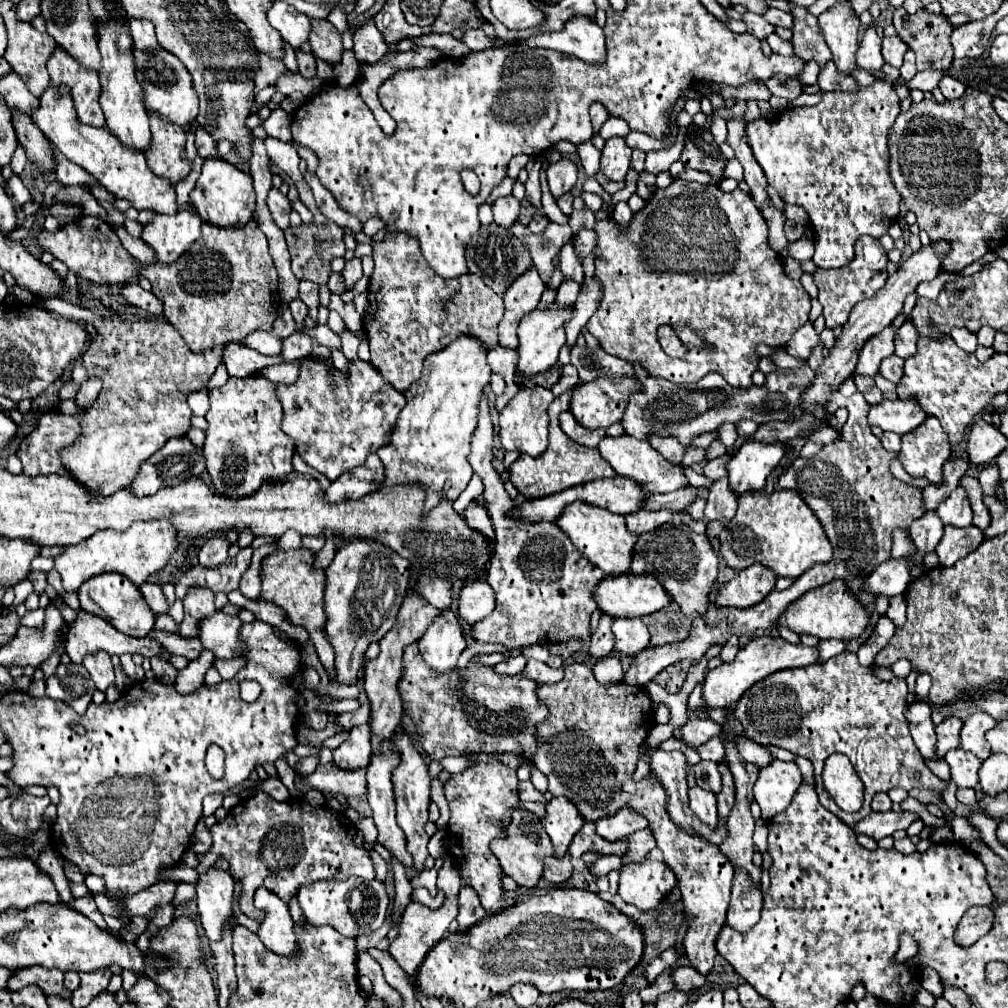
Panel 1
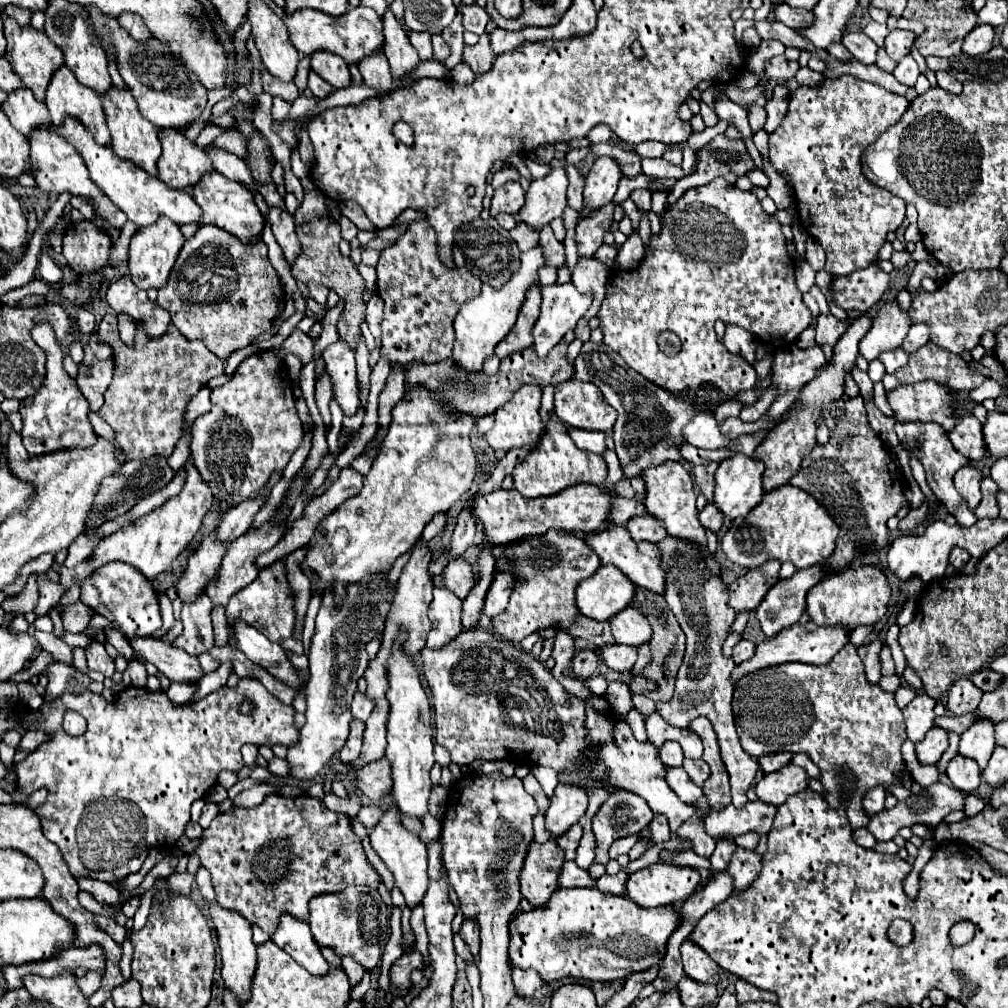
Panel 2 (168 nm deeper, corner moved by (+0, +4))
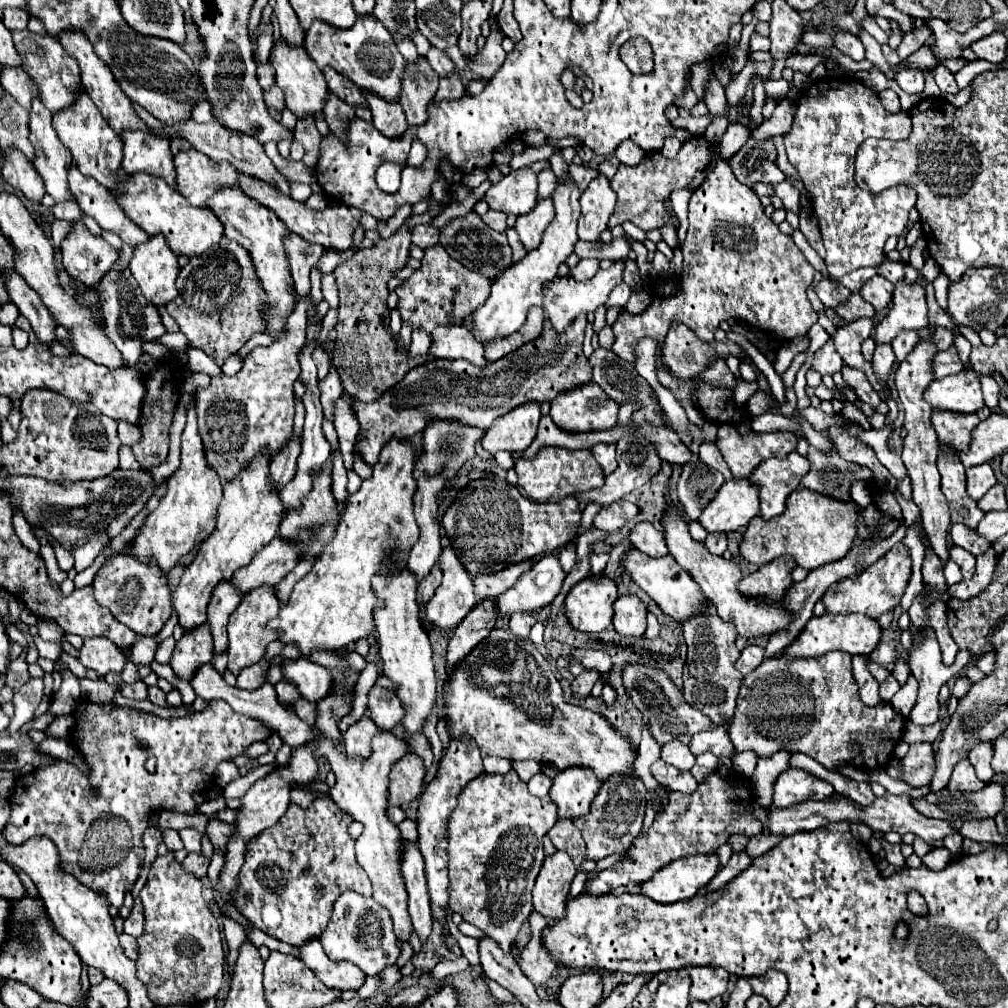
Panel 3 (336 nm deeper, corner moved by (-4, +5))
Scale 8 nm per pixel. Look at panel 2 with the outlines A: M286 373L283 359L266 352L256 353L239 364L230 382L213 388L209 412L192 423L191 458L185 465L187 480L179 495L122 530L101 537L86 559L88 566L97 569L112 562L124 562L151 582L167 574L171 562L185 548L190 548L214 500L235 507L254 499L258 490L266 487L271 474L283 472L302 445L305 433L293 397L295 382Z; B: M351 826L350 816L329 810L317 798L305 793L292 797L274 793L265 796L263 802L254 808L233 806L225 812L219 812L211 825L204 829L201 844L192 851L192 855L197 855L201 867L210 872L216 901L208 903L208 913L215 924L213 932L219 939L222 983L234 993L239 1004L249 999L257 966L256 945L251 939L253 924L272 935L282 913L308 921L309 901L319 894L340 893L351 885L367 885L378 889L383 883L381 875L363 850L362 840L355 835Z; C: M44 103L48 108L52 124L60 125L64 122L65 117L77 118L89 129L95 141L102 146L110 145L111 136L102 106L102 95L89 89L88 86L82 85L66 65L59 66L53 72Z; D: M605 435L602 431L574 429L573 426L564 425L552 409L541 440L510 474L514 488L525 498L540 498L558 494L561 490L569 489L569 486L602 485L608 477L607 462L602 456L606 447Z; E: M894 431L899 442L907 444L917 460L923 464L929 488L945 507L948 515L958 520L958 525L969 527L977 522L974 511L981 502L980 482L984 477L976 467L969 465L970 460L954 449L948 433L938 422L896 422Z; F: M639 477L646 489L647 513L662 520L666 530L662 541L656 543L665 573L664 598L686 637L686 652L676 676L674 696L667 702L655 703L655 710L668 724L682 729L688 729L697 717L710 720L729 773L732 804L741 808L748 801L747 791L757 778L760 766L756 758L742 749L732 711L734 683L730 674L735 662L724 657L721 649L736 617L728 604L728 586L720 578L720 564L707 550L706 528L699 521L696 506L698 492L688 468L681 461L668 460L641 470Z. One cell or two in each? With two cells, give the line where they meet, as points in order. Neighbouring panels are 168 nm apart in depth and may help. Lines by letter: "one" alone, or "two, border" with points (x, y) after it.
A: two, border (191, 458), (191, 462), (196, 467), (198, 474), (215, 499)
B: two, border (215, 901), (225, 908), (234, 909), (251, 925)
C: one
D: two, border (566, 425), (565, 428), (569, 438), (578, 448), (601, 455)
E: two, border (968, 464), (961, 467), (953, 475), (952, 480), (956, 491), (967, 507), (973, 511)
F: two, border (666, 533), (699, 544), (708, 569), (712, 573), (720, 575)

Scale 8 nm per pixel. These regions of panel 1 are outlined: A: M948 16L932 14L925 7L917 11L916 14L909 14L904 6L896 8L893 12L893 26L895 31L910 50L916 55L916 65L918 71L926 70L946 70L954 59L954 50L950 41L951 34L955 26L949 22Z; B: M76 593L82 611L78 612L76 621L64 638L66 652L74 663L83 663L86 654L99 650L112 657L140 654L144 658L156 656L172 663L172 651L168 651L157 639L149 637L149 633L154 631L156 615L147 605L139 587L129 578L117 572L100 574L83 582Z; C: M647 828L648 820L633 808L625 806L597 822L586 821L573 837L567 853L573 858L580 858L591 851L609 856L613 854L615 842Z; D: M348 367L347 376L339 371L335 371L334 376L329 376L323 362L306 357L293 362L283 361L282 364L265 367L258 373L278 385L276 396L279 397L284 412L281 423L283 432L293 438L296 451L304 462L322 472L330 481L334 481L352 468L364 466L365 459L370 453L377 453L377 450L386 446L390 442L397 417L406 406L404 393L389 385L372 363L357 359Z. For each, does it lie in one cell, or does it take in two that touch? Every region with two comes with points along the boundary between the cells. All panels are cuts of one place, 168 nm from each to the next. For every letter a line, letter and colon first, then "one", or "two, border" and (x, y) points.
A: one
B: two, border (82, 610), (87, 610), (103, 617), (111, 625), (132, 637), (148, 635)
C: two, border (594, 822), (593, 826), (596, 833), (600, 837), (614, 842)
D: two, border (302, 359), (298, 376), (294, 382), (288, 385), (285, 383), (278, 385)

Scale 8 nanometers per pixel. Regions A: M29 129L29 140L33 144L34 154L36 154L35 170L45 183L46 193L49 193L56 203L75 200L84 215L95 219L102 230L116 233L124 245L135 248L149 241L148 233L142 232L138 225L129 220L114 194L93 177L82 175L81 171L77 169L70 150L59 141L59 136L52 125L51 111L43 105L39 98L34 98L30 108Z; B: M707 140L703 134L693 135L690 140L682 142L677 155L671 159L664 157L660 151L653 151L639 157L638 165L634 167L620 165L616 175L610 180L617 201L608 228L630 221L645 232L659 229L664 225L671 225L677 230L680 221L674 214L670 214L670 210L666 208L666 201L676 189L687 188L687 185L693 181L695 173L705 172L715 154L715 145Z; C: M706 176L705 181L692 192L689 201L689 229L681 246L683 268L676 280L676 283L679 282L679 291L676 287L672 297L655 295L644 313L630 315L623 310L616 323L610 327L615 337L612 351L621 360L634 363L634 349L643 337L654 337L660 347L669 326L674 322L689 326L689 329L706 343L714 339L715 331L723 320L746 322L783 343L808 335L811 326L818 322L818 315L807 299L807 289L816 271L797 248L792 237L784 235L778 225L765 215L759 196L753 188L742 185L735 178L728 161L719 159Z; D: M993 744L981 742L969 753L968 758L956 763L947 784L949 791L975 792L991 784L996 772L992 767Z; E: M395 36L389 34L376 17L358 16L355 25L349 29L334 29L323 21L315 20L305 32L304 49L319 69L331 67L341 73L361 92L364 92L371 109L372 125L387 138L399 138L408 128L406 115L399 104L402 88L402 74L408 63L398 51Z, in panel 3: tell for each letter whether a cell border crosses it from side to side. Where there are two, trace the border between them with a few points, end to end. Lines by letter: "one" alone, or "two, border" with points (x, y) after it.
A: two, border (73, 164), (67, 169), (67, 179), (68, 187), (75, 199)
B: one
C: one
D: two, border (968, 758), (975, 774), (985, 783)
E: two, border (364, 92), (373, 92), (385, 100), (398, 103)

